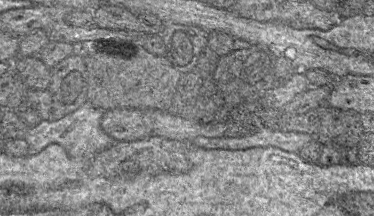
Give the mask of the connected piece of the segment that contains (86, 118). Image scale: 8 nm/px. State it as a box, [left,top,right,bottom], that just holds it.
[25,102,117,160]

